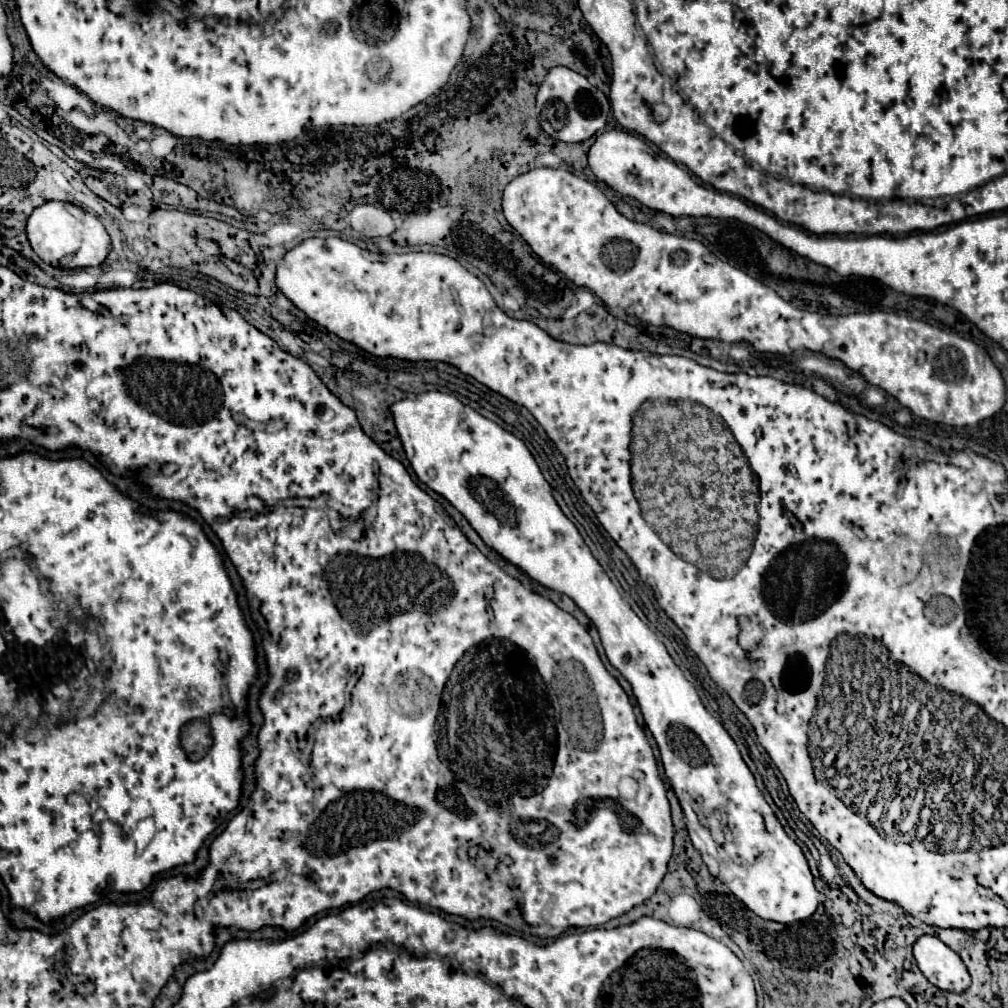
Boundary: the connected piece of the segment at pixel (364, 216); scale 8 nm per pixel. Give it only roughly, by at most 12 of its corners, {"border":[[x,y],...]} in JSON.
{"border":[[358,205],[350,213],[354,231],[366,237],[392,235],[386,209]]}

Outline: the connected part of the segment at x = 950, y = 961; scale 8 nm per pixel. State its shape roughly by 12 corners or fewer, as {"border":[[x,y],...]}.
{"border":[[920,937],[914,957],[924,977],[948,993],[964,993],[970,973],[938,937]]}

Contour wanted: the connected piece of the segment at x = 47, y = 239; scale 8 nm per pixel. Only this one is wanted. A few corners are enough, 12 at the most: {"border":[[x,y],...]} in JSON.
{"border":[[66,201],[36,207],[34,253],[60,269],[98,267],[102,221]]}

